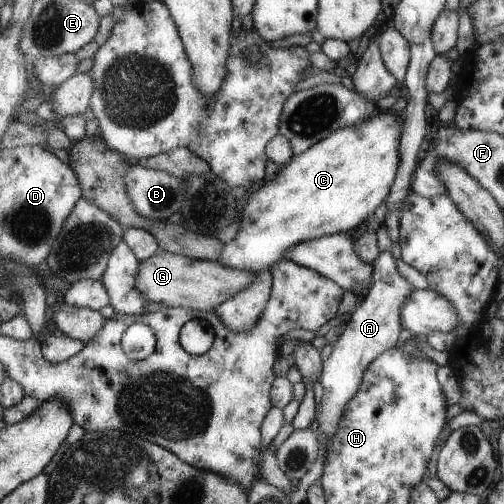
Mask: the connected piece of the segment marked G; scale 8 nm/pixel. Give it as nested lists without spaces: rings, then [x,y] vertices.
[[[157,250],[149,258],[139,261],[135,288],[148,302],[161,302],[163,307],[183,307],[194,311],[213,311],[226,298],[248,287],[256,273],[229,268],[219,261],[190,259]]]

